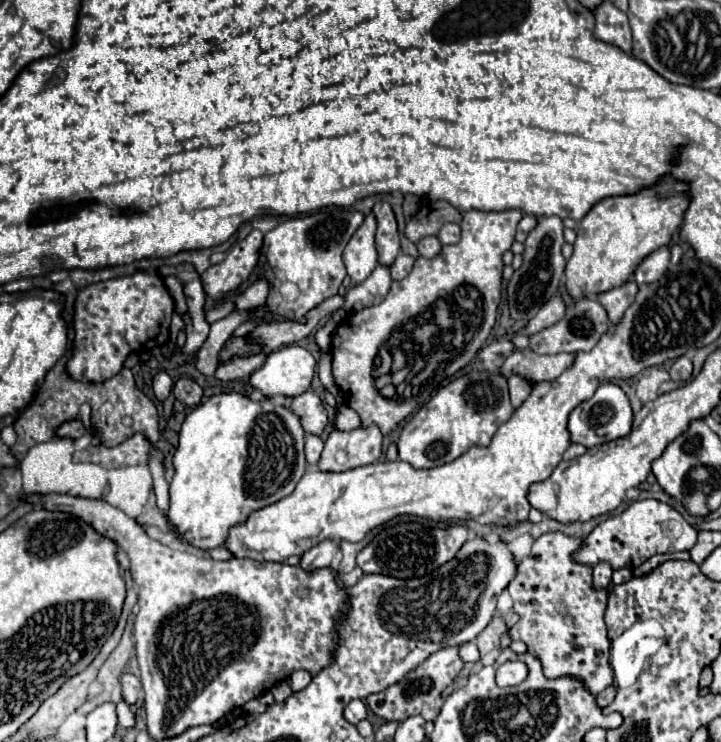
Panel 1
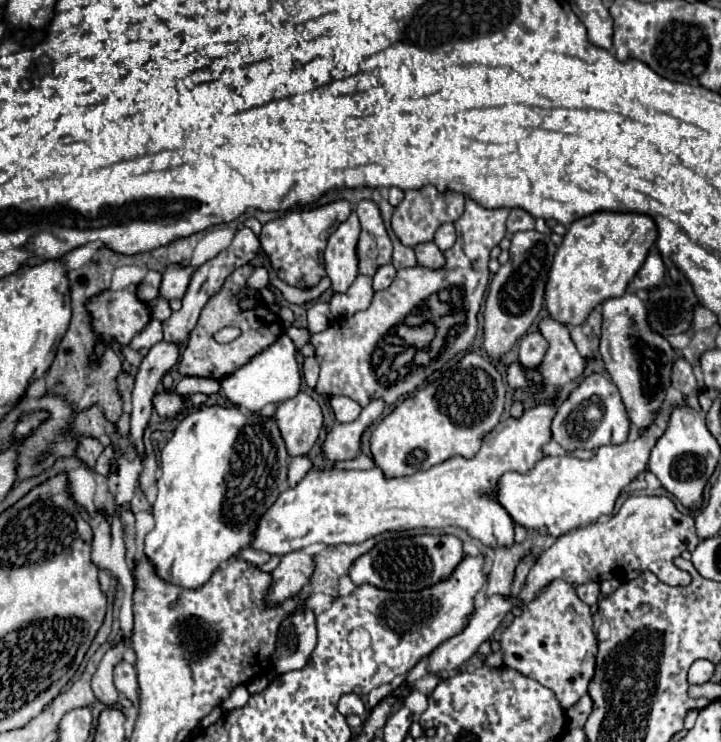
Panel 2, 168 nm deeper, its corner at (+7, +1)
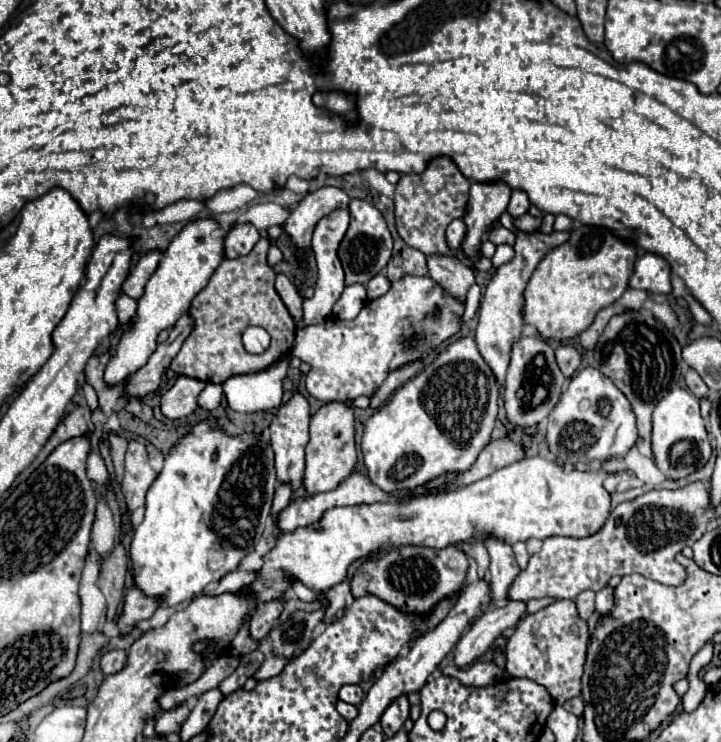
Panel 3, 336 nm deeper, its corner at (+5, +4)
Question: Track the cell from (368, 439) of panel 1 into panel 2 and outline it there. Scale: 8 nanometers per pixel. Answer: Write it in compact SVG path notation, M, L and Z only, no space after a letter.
M373 400L369 406L365 406L357 420L349 424L335 424L325 442L323 442L323 458L327 462L341 462L341 460L353 460L361 454L361 436L371 426L379 414L385 410L383 400Z

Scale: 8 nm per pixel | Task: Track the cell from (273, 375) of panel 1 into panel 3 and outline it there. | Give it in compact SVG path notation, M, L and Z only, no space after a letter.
M289 355L281 357L271 369L249 375L235 375L223 383L227 403L233 411L255 413L269 411L281 405L281 381L289 369Z

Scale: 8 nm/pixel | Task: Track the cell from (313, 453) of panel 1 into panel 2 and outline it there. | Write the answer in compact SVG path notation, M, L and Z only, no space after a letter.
M293 456L291 464L289 464L289 476L287 476L287 484L293 486L297 484L309 470L311 470L313 462L309 460L309 456Z

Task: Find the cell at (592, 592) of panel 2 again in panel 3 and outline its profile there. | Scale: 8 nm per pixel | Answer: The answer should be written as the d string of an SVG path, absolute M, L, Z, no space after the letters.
M591 591L579 593L579 597L575 597L575 605L577 605L579 617L583 621L587 621L595 613L595 593L591 593Z

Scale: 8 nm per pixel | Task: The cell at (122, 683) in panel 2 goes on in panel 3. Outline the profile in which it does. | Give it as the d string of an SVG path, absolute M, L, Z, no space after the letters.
M111 649L111 651L107 651L107 653L101 657L99 665L101 665L101 669L103 669L105 675L113 675L113 673L117 673L119 669L123 669L125 661L127 661L127 653L125 653L125 651L121 651L121 649Z

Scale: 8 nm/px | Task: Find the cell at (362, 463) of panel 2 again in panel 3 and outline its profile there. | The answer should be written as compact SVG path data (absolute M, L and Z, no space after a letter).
M331 401L323 405L317 413L311 415L309 423L309 443L305 447L305 479L303 487L307 495L323 493L335 489L355 467L357 451L355 451L355 415L353 407L343 401Z

